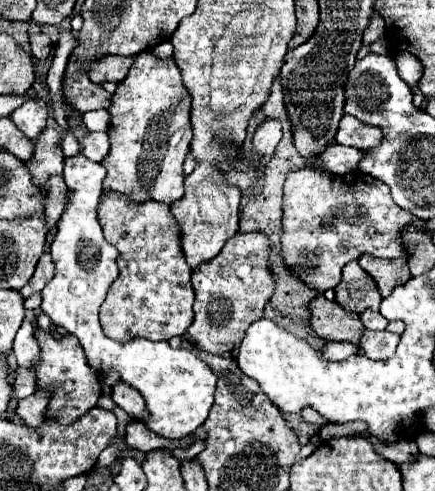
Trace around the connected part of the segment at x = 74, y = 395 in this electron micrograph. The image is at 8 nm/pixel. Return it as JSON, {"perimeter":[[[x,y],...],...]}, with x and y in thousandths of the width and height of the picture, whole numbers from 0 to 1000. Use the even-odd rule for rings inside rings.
{"perimeter":[[[97,674],[87,695],[92,695],[97,727],[92,727],[92,739],[83,752],[83,768],[87,768],[83,784],[101,788],[101,792],[129,788],[106,845],[124,845],[138,853],[143,866],[156,866],[156,862],[175,857],[179,849],[189,849],[211,829],[221,829],[221,817],[234,804],[225,764],[198,743],[198,723],[170,682],[152,682],[152,686],[143,686],[143,695],[129,695],[120,682]]]}

